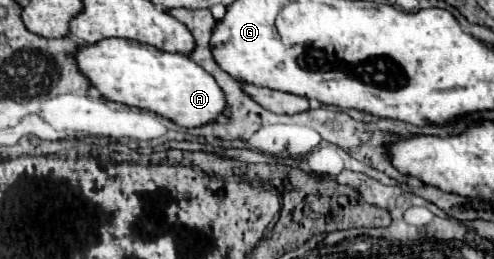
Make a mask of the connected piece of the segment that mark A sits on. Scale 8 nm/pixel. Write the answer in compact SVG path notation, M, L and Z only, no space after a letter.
M99 39L93 45L79 45L73 57L81 75L85 75L107 101L153 111L181 127L209 123L225 111L221 87L187 55L159 51L131 39Z

